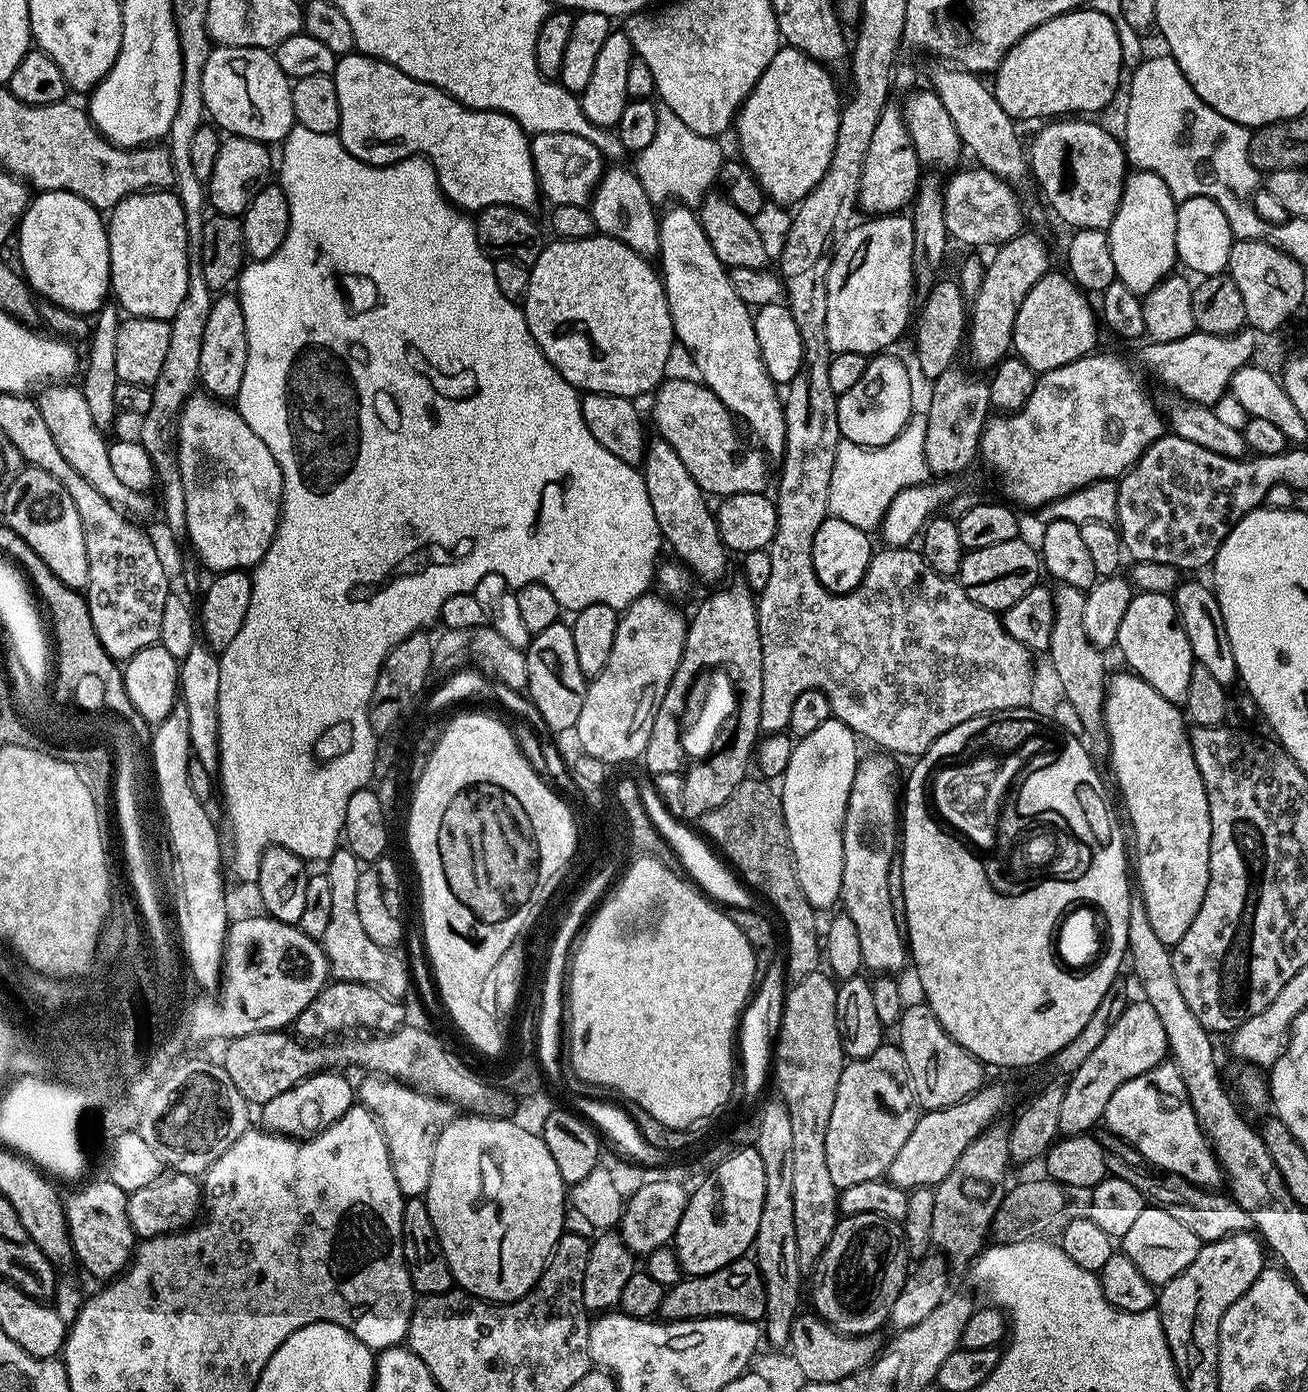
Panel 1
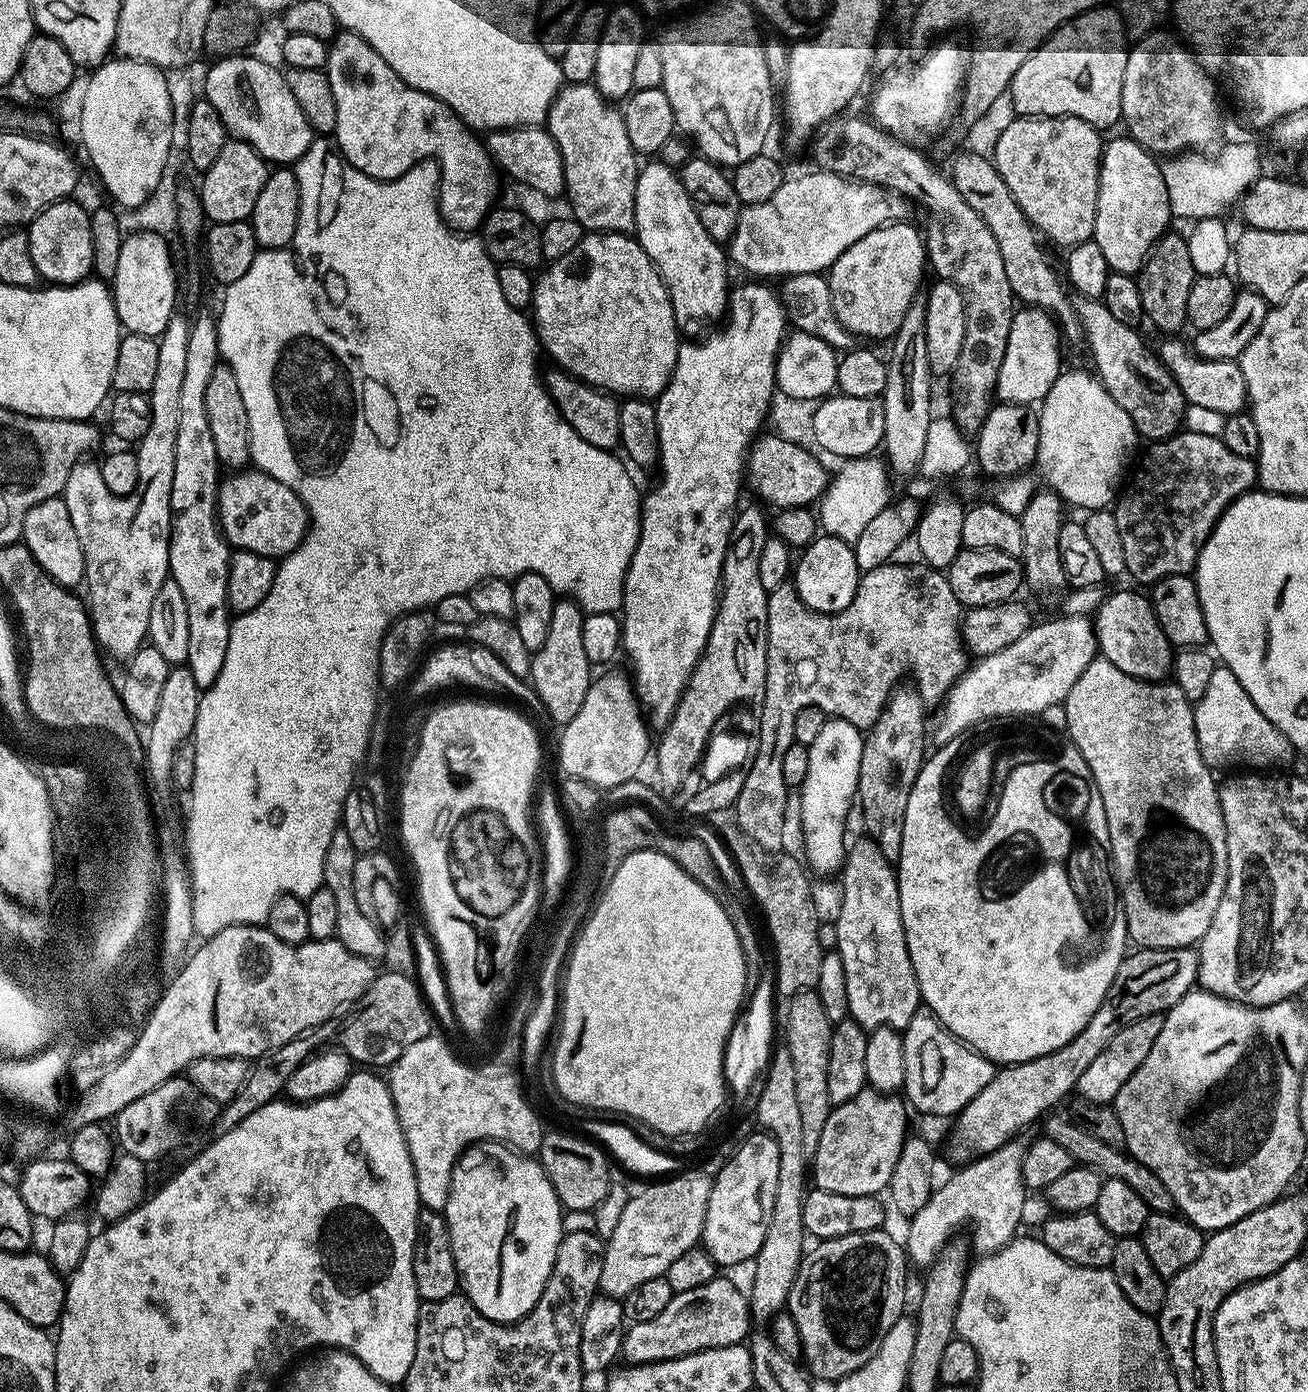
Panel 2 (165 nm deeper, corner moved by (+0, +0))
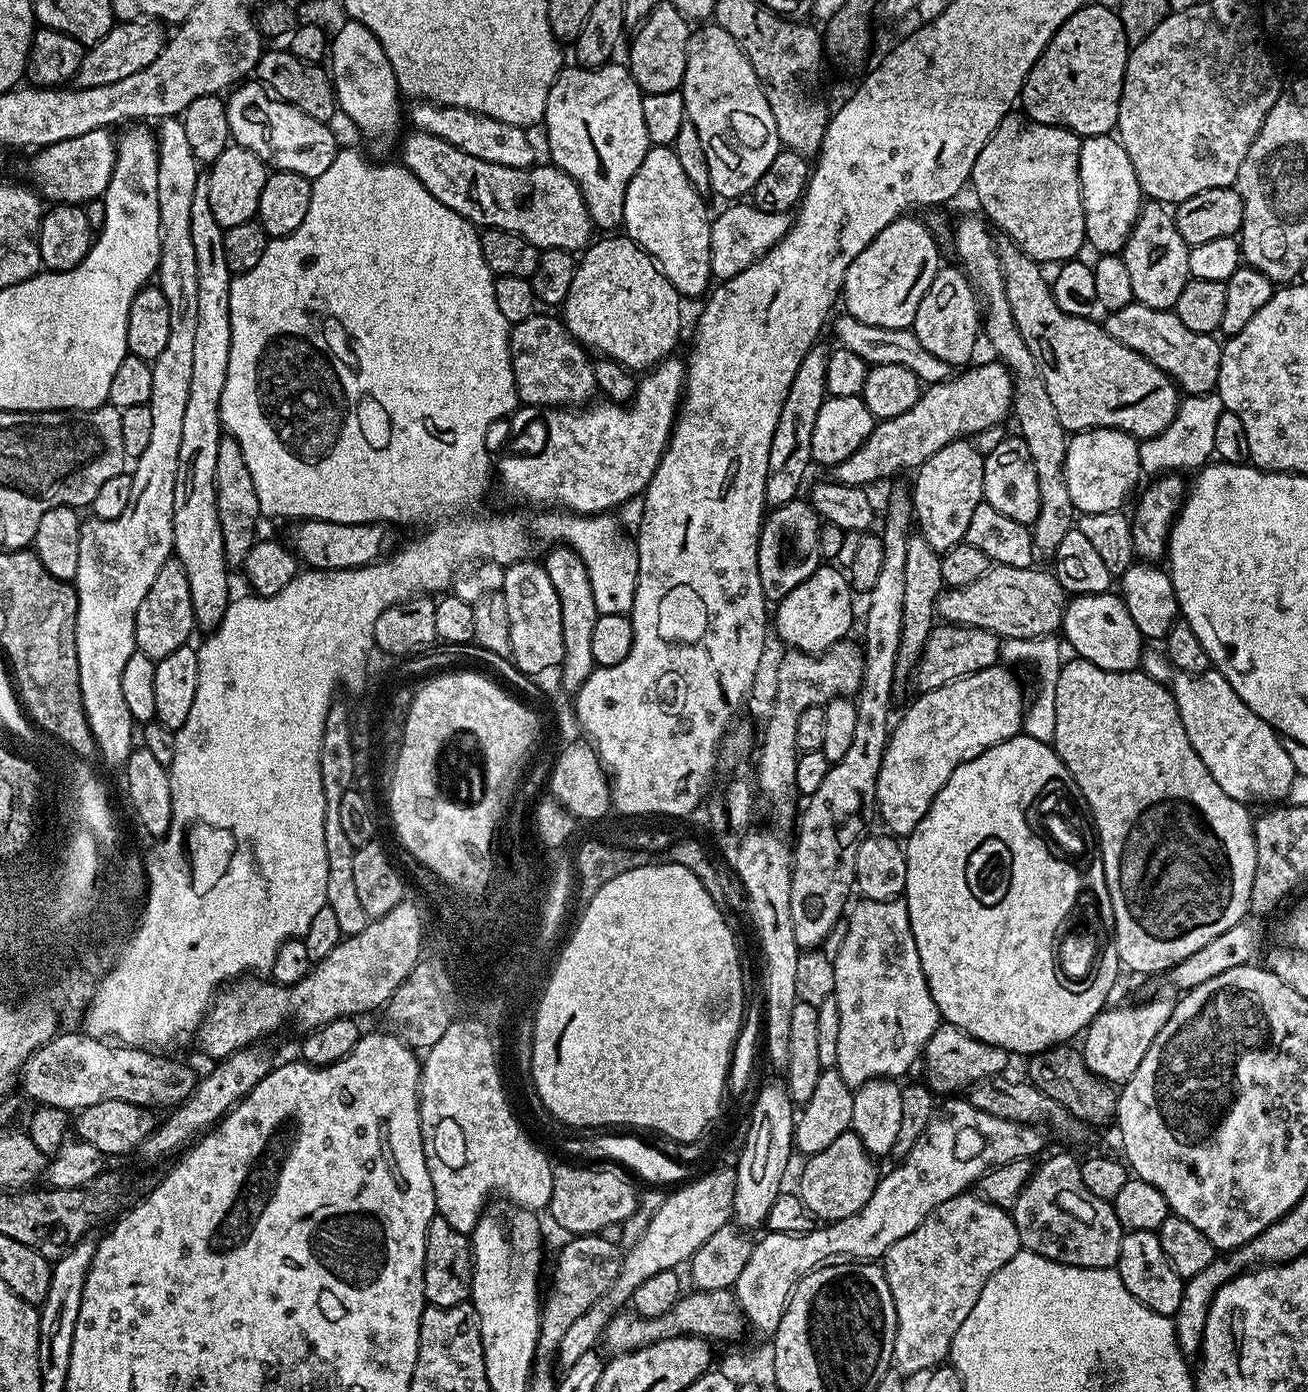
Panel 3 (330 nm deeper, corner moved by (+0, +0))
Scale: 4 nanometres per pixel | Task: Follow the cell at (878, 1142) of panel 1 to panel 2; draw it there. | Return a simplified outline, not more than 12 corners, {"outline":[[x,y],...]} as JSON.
{"outline":[[899,1095],[835,1105],[811,1183],[876,1196],[910,1132]]}

